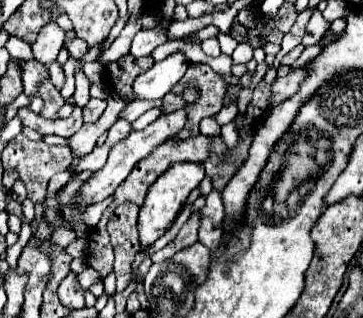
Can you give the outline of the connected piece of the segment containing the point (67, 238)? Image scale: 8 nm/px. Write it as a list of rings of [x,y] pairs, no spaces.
[[[53,226],[53,238],[47,240],[47,242],[55,242],[55,244],[65,248],[73,240],[75,240],[75,232],[73,230],[69,230],[67,226]]]

